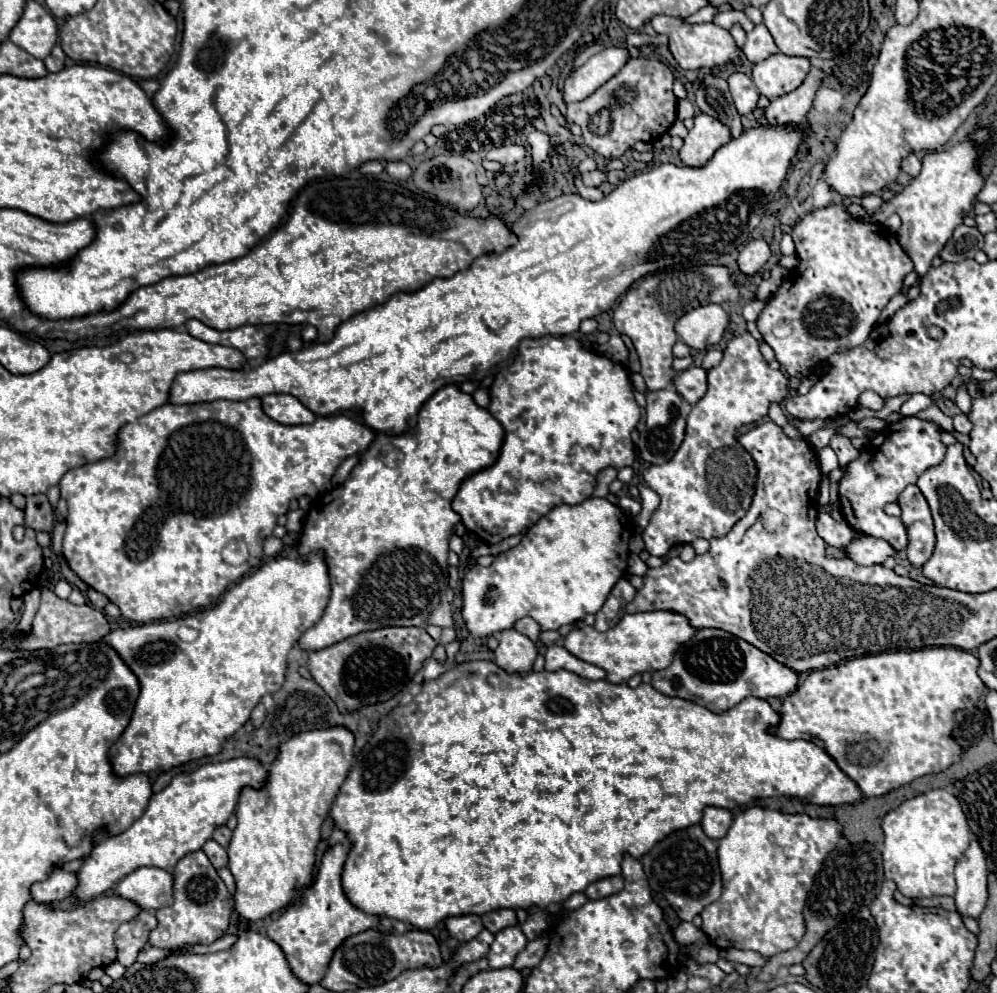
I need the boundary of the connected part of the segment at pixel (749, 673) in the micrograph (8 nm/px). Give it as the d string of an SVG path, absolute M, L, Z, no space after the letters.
M698 629L694 637L674 653L670 667L652 673L652 687L656 691L694 701L714 713L720 713L714 707L718 699L728 699L728 707L734 707L750 695L758 699L786 697L796 689L796 685L798 673L722 629Z

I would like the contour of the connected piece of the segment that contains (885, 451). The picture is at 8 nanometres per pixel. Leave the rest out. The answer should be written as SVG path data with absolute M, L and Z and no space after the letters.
M902 417L896 423L888 423L886 429L868 439L868 445L862 449L860 457L846 465L846 475L840 481L840 505L848 525L870 537L906 541L902 519L886 515L884 505L896 503L900 491L904 491L906 485L916 483L916 479L928 467L934 467L944 459L946 445L942 443L940 435L942 429L934 421L920 417Z

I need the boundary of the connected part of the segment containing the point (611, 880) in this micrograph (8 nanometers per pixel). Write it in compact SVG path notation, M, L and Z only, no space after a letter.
M620 875L600 879L600 881L592 883L592 885L588 885L588 889L586 889L586 897L588 897L588 899L600 899L600 897L614 895L614 893L620 891L620 881L622 881Z

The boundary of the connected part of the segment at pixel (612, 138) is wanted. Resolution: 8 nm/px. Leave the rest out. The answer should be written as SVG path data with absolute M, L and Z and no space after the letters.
M634 57L608 83L580 103L570 103L566 119L580 125L584 143L604 159L622 157L636 141L652 143L662 137L676 121L676 95L672 93L674 75L658 59Z

